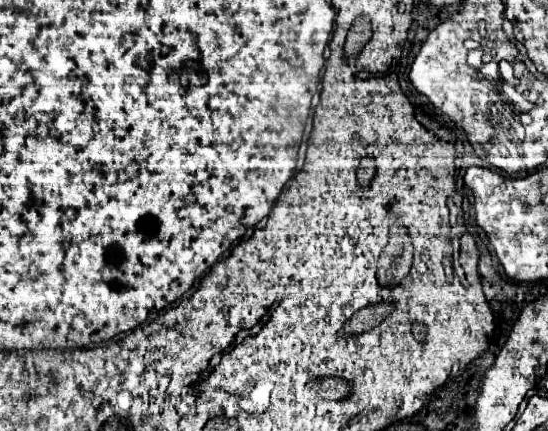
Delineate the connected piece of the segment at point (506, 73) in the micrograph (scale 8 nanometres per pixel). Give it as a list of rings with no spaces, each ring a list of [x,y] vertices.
[[[501,60],[498,64],[501,78],[514,86],[518,86],[519,79],[515,77],[513,67],[508,65],[505,60]]]

